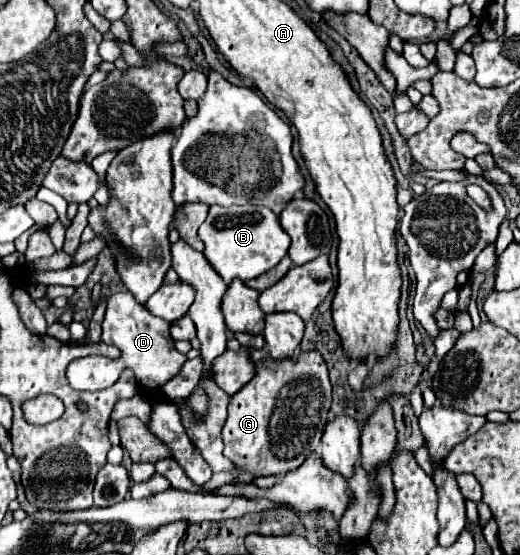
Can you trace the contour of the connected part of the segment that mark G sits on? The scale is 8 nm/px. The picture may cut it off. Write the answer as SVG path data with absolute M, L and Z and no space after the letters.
M310 350L288 360L266 356L256 362L254 378L230 398L228 418L222 426L224 456L236 466L230 472L212 475L202 490L228 484L236 474L248 470L254 476L284 476L296 470L320 444L328 410L332 406L332 386L320 352Z

